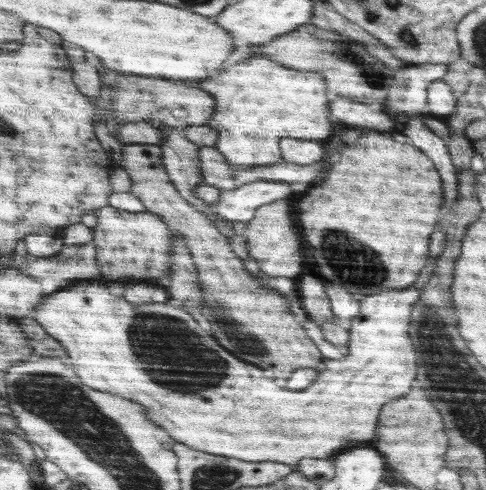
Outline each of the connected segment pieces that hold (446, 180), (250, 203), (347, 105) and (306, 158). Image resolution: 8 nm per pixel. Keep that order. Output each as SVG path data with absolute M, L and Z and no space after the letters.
M416 112L410 117L412 119L406 123L407 127L403 128L404 134L412 140L412 146L419 148L435 164L442 179L444 202L454 202L457 199L457 176L446 140L424 125L423 120L428 115Z
M258 181L251 182L234 190L221 191L220 196L209 203L209 208L229 222L247 222L252 220L256 208L286 199L294 190L304 190L302 186L292 186L290 182Z
M336 98L330 102L328 120L348 124L348 126L382 130L382 133L391 133L388 130L396 130L398 126L388 112L376 112L366 104L358 104L346 98Z
M280 139L279 149L284 161L299 165L314 164L324 154L323 142L316 139Z

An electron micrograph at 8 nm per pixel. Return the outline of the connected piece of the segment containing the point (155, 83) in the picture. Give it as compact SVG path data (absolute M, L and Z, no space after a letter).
M100 70L100 80L102 80L102 94L98 96L98 112L102 112L102 120L104 110L116 110L116 118L120 122L138 122L138 120L160 120L166 122L166 126L181 131L184 127L190 125L204 125L204 122L212 116L215 107L215 98L211 94L200 90L200 87L194 84L182 84L182 82L174 82L170 79L160 80L160 78L148 78L148 76L120 74L120 72L112 72L112 70Z

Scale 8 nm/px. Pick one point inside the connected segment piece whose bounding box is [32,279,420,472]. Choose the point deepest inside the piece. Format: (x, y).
(157, 355)

